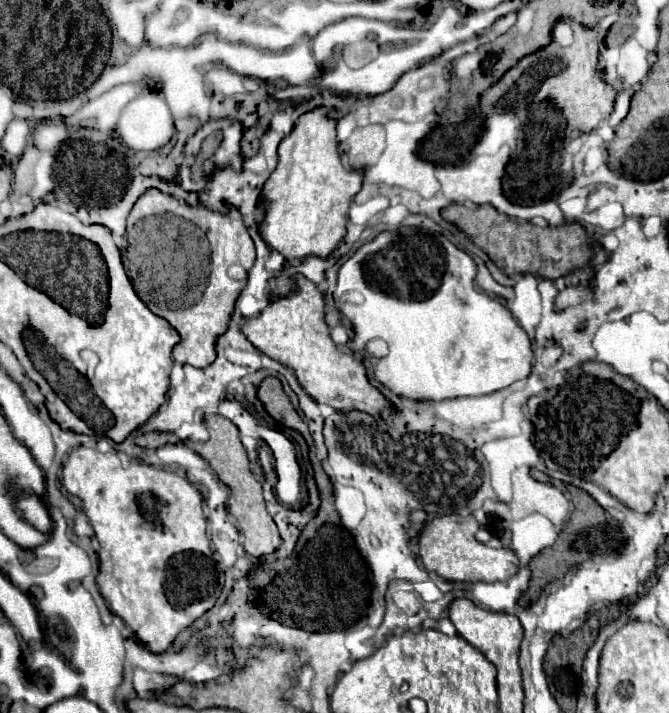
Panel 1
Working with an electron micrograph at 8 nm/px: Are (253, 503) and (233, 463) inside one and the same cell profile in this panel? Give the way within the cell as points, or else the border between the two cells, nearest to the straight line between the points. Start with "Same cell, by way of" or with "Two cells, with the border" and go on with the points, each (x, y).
Same cell, by way of (244, 483)

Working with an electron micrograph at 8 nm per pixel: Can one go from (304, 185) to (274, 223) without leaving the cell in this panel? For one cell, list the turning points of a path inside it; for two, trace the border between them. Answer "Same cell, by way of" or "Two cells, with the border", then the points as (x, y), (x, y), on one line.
Same cell, by way of (274, 219)

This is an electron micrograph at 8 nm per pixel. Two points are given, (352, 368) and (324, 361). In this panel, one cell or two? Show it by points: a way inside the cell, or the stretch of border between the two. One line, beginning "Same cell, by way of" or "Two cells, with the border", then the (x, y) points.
Same cell, by way of (336, 372)

